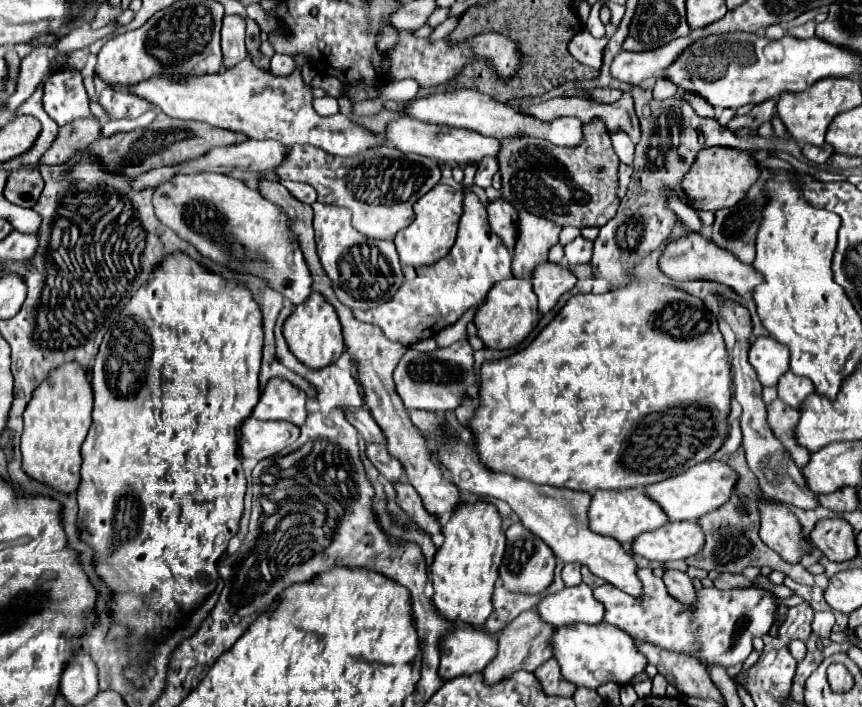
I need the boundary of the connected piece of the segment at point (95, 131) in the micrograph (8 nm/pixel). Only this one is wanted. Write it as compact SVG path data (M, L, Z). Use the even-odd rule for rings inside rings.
M94 116L78 118L60 128L56 142L44 154L42 164L60 164L66 162L76 150L88 148L102 134L100 122Z

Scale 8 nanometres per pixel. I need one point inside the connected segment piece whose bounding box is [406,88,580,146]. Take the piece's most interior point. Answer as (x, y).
(469, 109)

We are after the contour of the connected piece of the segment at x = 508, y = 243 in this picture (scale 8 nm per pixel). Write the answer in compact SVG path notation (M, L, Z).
M502 198L496 202L488 204L488 224L494 234L498 234L508 250L514 248L518 232L516 232L516 222L518 222L518 212L512 208L512 204L504 202Z

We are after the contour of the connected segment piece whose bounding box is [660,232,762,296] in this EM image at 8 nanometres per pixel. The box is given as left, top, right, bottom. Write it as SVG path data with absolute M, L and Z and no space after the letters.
M690 232L688 236L668 244L664 256L660 258L660 268L672 280L712 280L730 286L740 296L750 294L758 284L762 284L762 274L756 272L752 264L736 260L736 256L730 250L720 248L710 238L704 238L698 232Z

